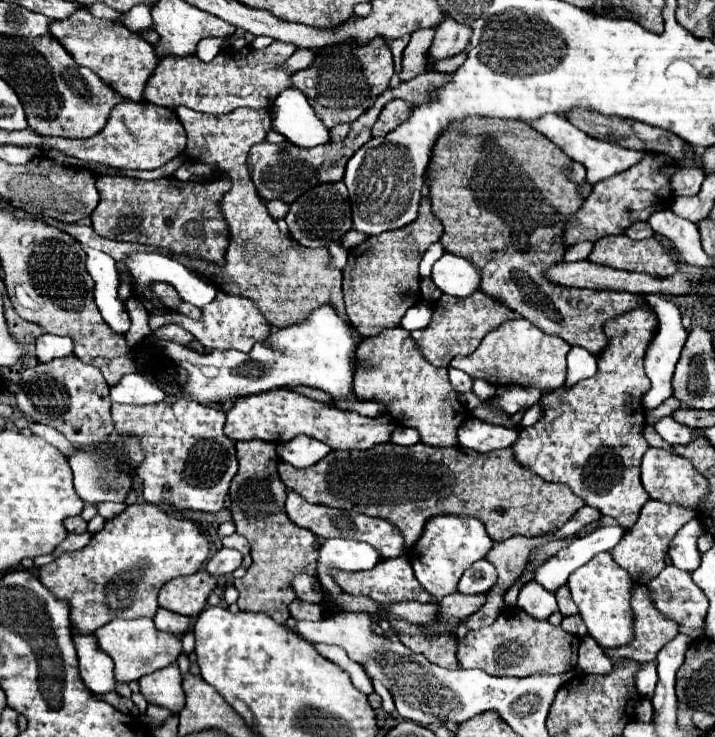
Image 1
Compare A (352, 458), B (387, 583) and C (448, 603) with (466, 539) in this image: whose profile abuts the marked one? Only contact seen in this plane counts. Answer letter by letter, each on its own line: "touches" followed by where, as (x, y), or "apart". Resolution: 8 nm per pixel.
A: touches (454, 514)
B: touches (417, 579)
C: touches (448, 594)

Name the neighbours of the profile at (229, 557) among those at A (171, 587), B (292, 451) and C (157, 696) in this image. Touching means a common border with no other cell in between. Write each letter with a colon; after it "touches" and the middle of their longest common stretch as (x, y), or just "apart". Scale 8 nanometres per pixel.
A: touches (211, 574)
B: apart
C: apart

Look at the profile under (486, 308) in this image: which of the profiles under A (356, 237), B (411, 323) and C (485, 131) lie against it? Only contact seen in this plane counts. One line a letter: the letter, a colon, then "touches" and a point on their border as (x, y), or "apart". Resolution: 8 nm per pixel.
A: apart
B: touches (429, 323)
C: touches (499, 302)

